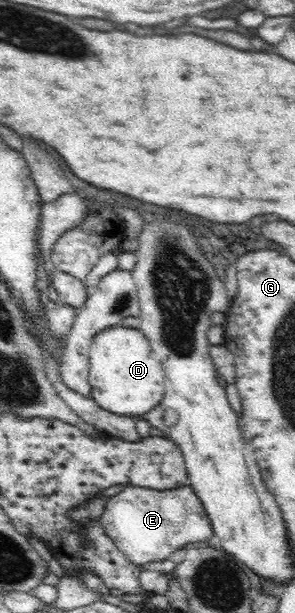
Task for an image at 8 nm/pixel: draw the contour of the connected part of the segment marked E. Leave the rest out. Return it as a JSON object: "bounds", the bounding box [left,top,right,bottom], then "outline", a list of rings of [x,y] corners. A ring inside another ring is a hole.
{"bounds":[101,486,213,566],"outline":[[[125,486],[117,496],[111,496],[107,510],[101,516],[101,526],[116,548],[137,566],[167,560],[173,552],[186,544],[211,539],[213,526],[192,488],[150,490],[139,486]]]}

